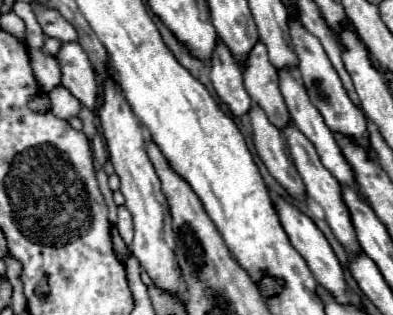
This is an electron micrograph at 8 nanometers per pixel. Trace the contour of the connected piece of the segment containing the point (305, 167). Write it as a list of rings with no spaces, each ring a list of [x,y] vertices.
[[[293,121],[287,123],[287,127],[285,127],[283,133],[285,133],[287,145],[289,145],[289,153],[291,153],[293,161],[295,161],[295,167],[297,167],[297,171],[299,171],[303,183],[305,183],[307,195],[313,197],[313,199],[325,209],[327,223],[329,223],[329,227],[333,229],[333,233],[335,233],[335,237],[339,239],[339,243],[341,243],[349,253],[359,251],[359,243],[357,243],[357,239],[355,239],[355,231],[353,231],[353,225],[351,225],[351,217],[349,217],[349,211],[347,211],[347,207],[345,207],[345,203],[343,203],[343,197],[341,197],[339,181],[323,167],[323,163],[321,163],[321,159],[319,159],[315,147],[313,147],[313,143],[295,127]]]

